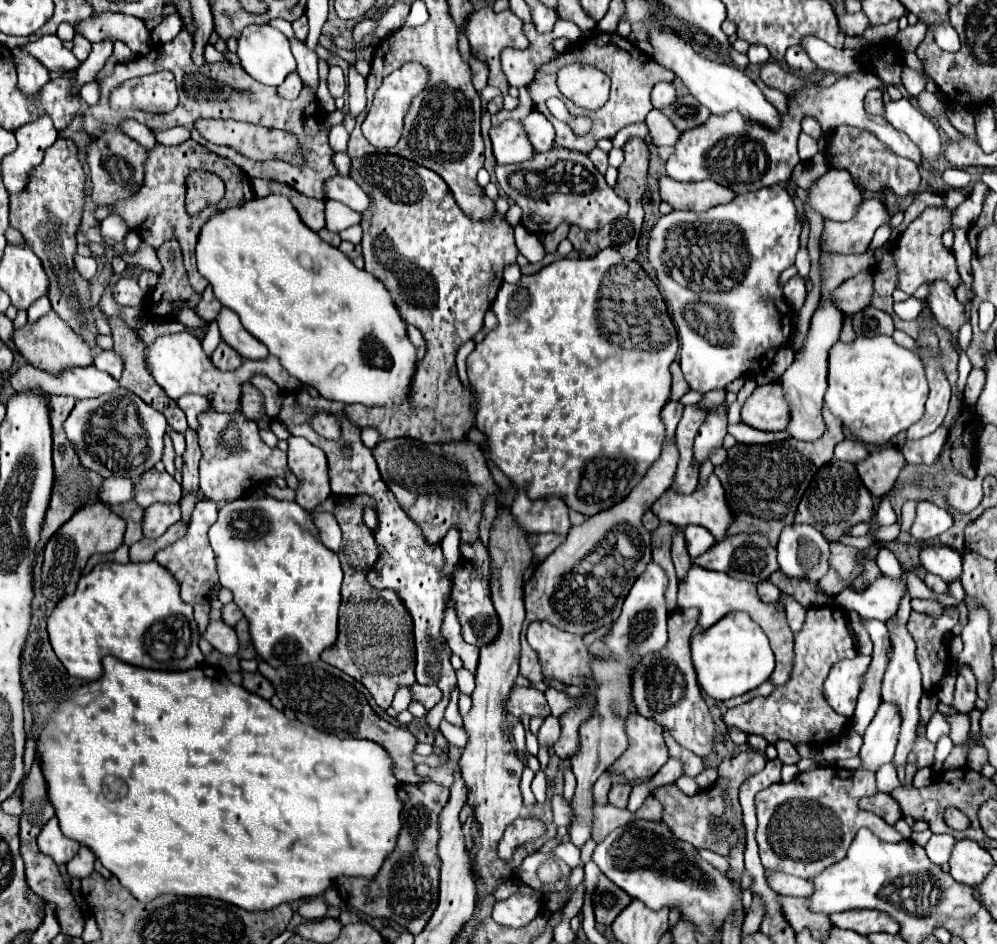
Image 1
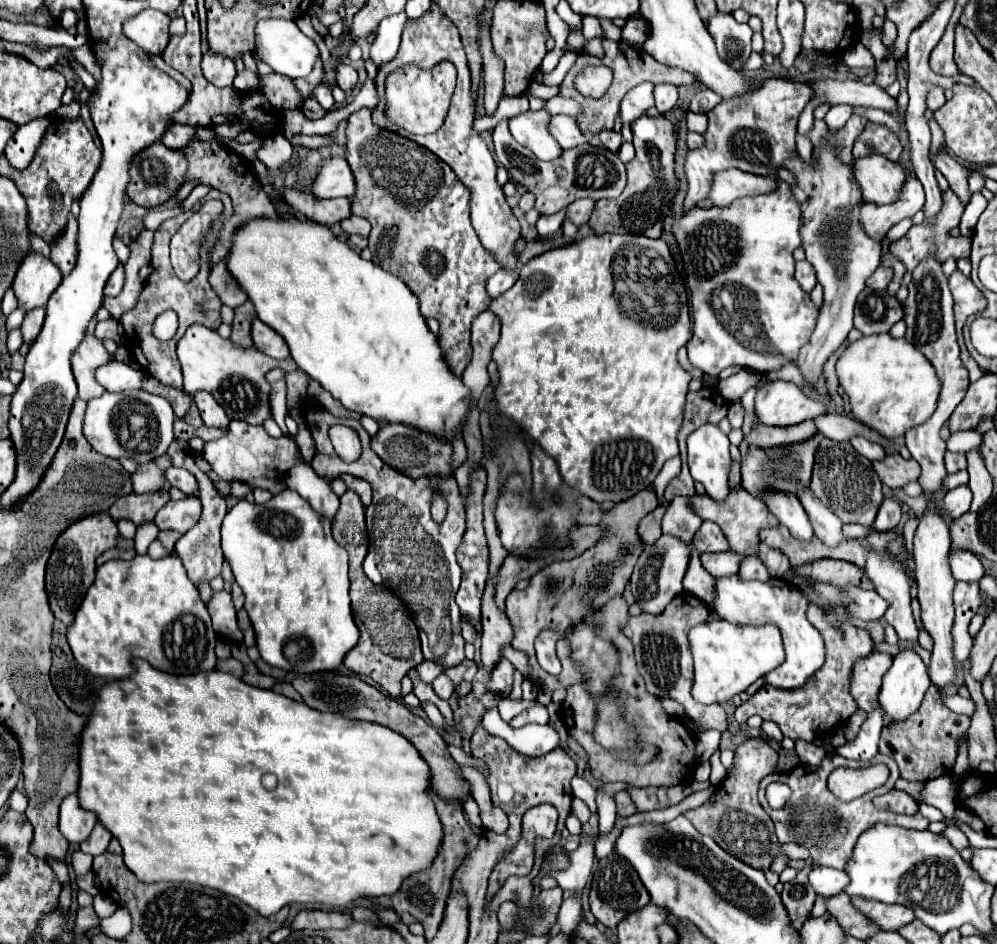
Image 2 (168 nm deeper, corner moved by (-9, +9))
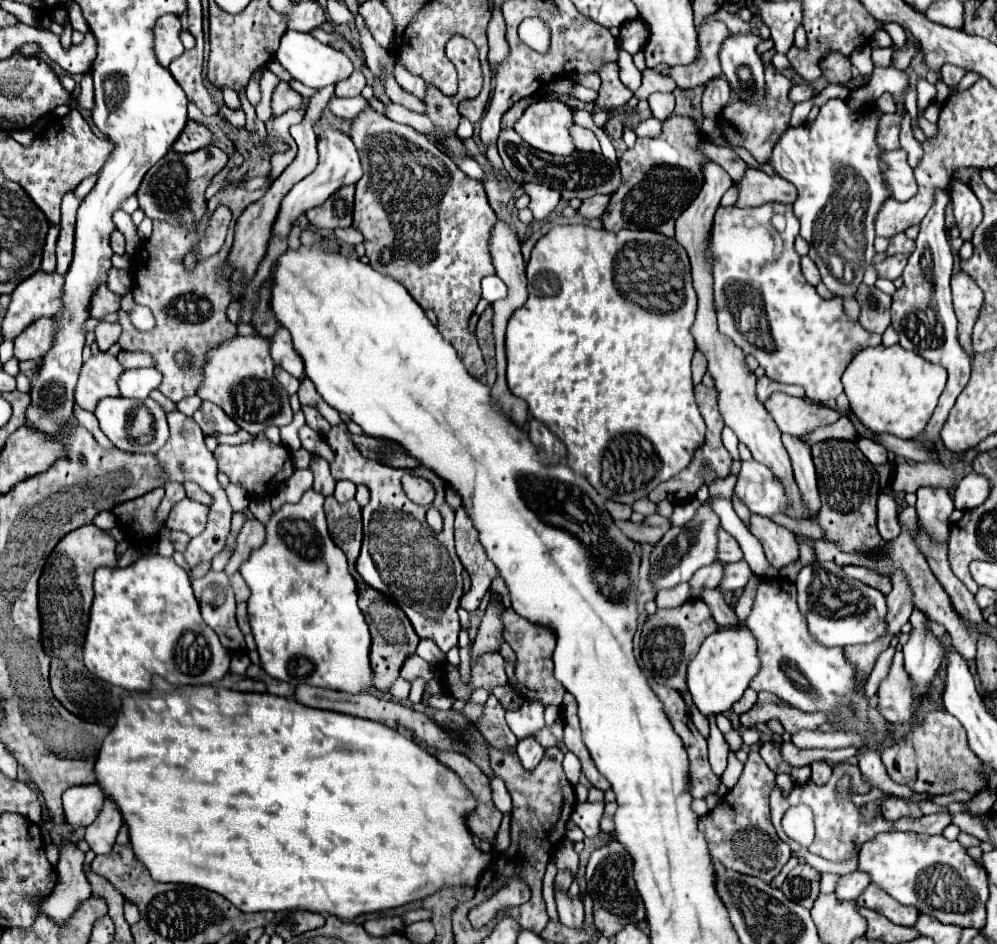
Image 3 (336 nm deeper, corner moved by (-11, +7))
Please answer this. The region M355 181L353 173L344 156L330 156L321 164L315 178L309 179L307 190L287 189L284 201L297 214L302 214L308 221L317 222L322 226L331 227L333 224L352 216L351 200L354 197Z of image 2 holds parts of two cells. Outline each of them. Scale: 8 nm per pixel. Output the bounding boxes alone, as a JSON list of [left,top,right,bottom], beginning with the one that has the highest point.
[[308,156,355,199],[283,189,352,227]]

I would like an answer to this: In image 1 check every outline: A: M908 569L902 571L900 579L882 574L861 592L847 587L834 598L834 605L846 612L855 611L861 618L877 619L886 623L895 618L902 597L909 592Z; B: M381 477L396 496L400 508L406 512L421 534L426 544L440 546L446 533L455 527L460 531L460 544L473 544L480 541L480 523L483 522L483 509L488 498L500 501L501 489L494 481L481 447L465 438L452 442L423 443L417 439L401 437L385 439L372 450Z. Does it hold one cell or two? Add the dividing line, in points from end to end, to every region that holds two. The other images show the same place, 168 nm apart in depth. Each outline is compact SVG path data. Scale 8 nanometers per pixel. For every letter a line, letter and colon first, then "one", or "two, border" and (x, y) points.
A: one
B: one

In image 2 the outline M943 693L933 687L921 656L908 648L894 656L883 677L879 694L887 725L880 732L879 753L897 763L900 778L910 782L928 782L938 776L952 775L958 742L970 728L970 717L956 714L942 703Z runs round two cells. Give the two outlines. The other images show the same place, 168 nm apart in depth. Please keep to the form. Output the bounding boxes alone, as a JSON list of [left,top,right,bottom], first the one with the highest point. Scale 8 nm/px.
[[879,648,932,722],[879,686,970,782]]

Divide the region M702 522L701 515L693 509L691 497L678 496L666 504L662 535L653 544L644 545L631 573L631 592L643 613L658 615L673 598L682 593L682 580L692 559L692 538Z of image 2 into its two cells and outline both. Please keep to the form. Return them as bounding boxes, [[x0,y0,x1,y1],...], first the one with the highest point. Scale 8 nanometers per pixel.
[[662,496,703,543],[631,534,692,615]]

